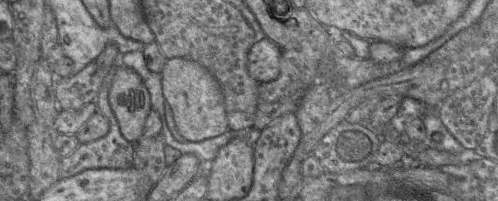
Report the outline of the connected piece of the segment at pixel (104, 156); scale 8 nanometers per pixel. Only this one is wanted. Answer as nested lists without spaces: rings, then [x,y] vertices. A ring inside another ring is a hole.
[[[115,67],[105,76],[95,103],[104,117],[109,121],[109,131],[104,136],[89,143],[80,143],[68,156],[60,160],[60,178],[69,178],[88,169],[126,169],[134,164],[135,145],[127,141],[121,134],[119,124],[109,104],[109,90],[112,84]]]

